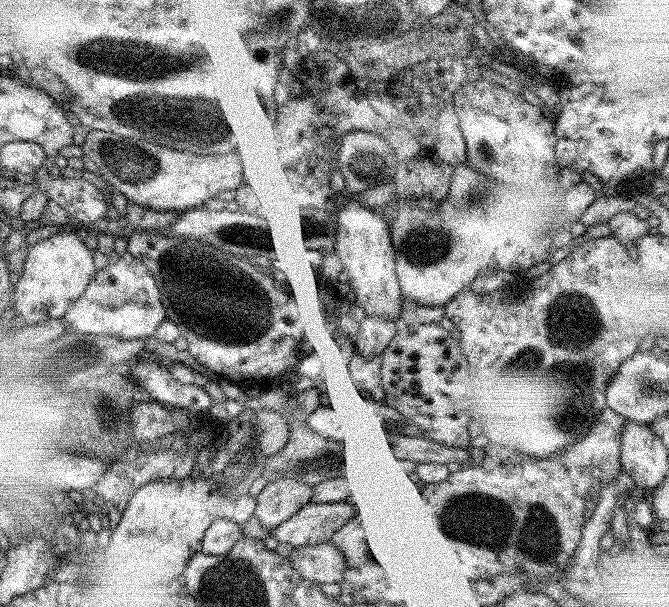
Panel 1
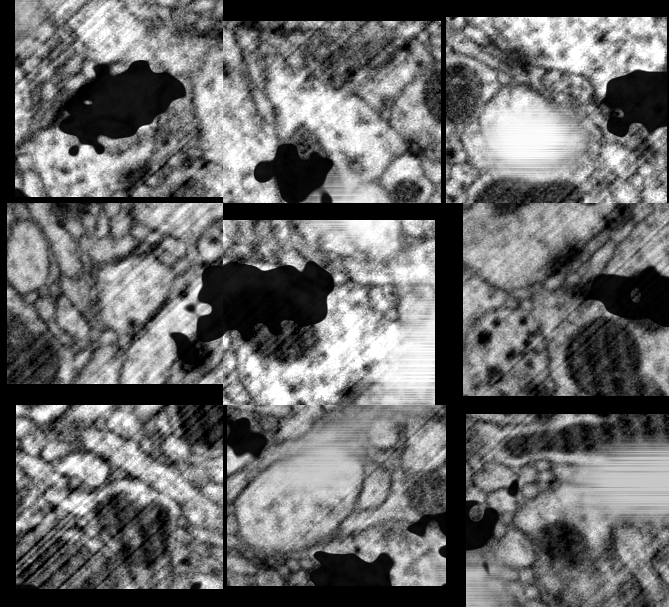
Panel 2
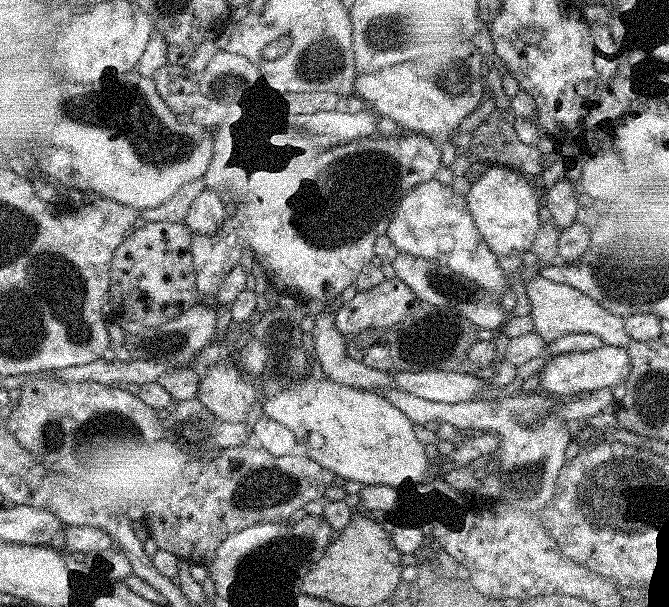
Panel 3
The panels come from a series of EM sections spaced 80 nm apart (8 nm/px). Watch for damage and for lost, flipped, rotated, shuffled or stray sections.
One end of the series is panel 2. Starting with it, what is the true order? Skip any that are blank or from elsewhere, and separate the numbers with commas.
2, 3, 1

